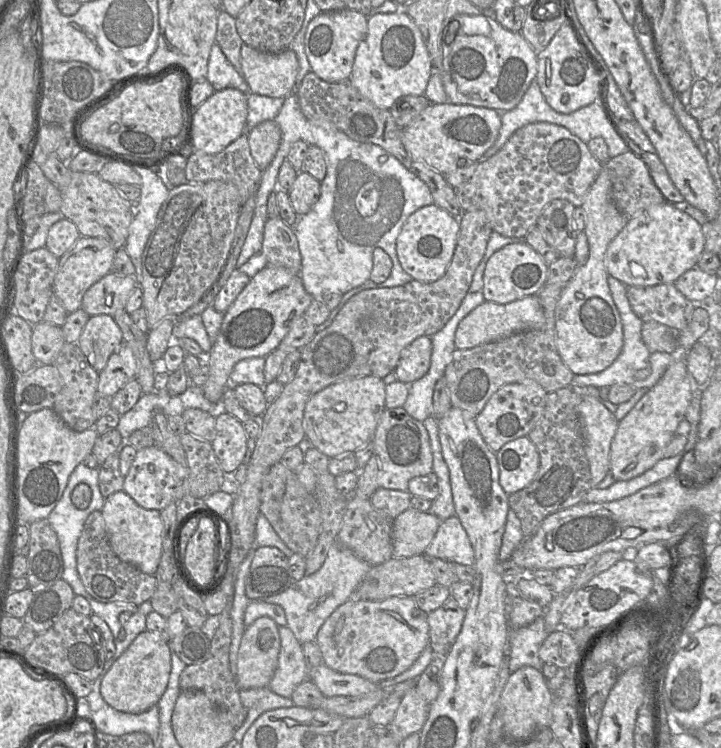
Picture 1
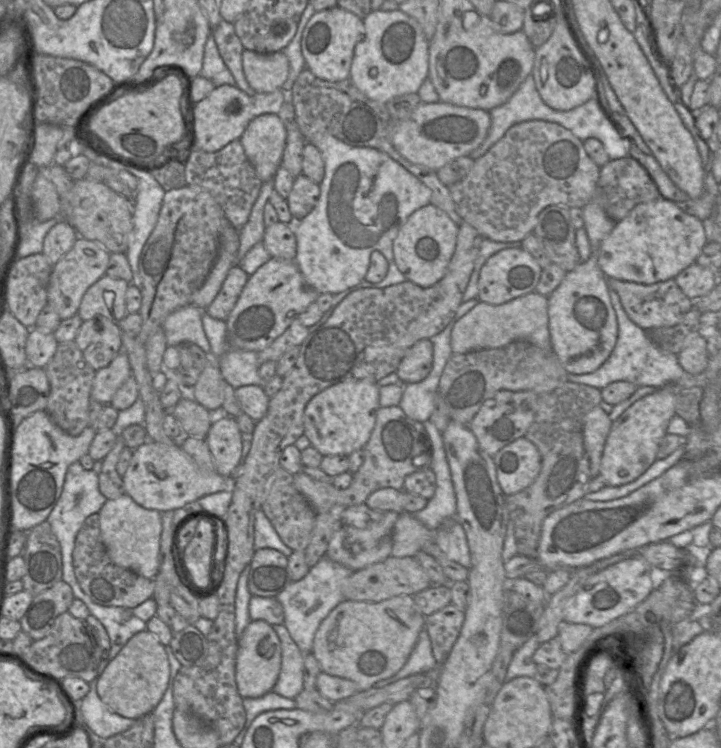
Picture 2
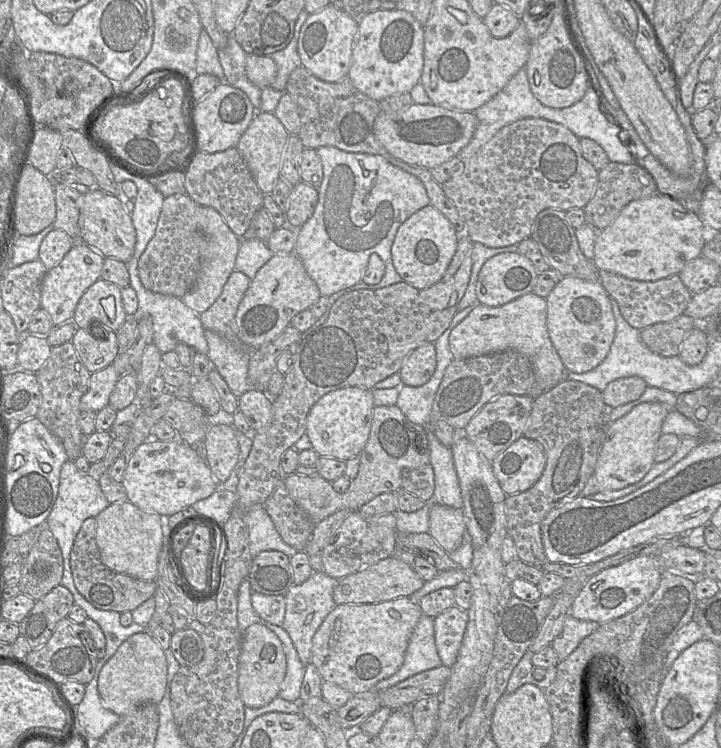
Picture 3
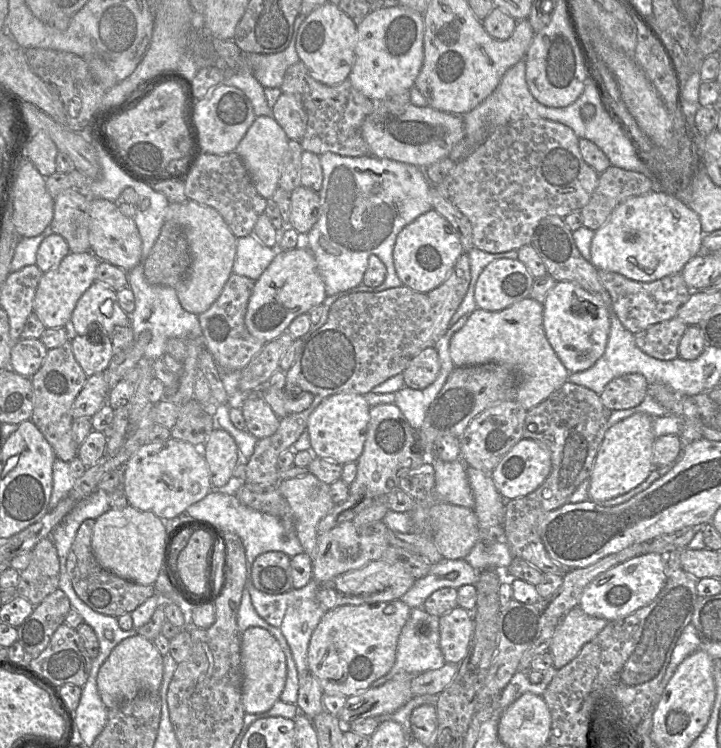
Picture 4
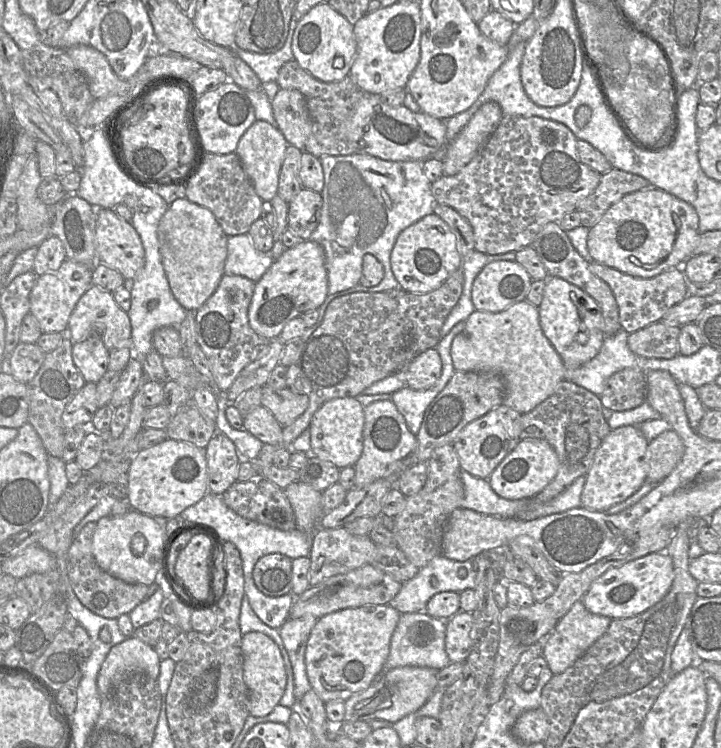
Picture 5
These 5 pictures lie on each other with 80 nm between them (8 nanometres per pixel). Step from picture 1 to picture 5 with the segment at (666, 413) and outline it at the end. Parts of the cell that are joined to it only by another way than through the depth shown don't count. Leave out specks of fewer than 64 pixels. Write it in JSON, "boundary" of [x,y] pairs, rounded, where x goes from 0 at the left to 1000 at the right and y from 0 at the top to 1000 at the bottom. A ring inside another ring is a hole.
{"boundary":[[[870,568],[850,574],[828,600],[806,660],[806,676],[836,683],[878,662],[893,647],[900,631],[897,599],[900,590],[885,570]]]}

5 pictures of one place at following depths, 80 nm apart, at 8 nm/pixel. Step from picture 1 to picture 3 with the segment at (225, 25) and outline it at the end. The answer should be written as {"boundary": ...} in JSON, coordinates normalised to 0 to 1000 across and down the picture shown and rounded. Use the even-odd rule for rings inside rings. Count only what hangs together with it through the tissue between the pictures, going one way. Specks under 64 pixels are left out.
{"boundary":[[[316,45],[313,61],[302,67],[304,82],[312,100],[312,110],[336,120],[358,148],[362,140],[363,119],[351,112],[341,100],[340,84],[343,74],[323,45]]]}

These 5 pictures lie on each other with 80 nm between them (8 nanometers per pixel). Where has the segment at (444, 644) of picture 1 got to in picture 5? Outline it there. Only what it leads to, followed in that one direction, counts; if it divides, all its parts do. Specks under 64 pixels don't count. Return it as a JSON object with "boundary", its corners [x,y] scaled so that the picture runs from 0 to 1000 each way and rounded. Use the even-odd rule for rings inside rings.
{"boundary":[[[637,816],[619,833],[617,870],[626,885],[644,885],[653,868],[653,818]]]}

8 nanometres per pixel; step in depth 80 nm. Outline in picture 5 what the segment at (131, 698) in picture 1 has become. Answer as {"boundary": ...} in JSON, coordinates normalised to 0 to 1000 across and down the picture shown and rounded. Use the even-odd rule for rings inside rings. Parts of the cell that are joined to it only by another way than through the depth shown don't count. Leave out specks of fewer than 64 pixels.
{"boundary":[[[186,850],[178,852],[173,857],[157,864],[148,874],[144,885],[141,886],[135,904],[135,920],[140,930],[140,939],[141,932],[151,930],[151,928],[154,928],[160,922],[165,913],[172,910],[180,902],[201,901],[209,908],[218,910],[222,897],[222,885],[223,882],[216,873],[214,865],[204,862],[202,860]]]}

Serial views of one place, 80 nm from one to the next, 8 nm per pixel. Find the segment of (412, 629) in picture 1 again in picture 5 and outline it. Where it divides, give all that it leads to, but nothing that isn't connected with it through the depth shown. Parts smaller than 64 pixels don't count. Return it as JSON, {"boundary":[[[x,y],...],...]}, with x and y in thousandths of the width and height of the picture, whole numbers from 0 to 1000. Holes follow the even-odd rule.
{"boundary":[[[515,807],[473,814],[441,826],[426,857],[423,889],[430,916],[448,939],[480,937],[519,913],[538,878],[542,850],[553,825],[555,818],[540,807]]]}

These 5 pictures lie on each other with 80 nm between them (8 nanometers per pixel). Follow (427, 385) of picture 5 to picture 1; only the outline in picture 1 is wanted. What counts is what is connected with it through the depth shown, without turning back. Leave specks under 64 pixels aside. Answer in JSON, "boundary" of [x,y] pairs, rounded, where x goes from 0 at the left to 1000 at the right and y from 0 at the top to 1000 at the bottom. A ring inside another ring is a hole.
{"boundary":[[[583,449],[564,461],[555,473],[546,493],[551,508],[571,513],[585,505],[598,488],[599,456],[595,449]]]}

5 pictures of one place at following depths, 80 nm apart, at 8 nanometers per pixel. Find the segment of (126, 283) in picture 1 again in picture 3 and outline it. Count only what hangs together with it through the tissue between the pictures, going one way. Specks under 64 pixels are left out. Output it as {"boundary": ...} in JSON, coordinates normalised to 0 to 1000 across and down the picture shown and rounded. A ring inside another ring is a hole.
{"boundary":[[[136,373],[111,398],[98,429],[108,439],[139,430],[162,444],[179,424],[169,406],[168,389],[164,381]]]}

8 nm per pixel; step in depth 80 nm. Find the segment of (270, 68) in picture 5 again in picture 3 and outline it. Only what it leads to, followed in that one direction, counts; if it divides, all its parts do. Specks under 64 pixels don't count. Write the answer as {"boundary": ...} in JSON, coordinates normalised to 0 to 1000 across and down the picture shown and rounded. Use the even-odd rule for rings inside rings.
{"boundary":[[[420,13],[411,27],[408,44],[401,59],[394,66],[373,74],[384,90],[384,100],[374,114],[374,116],[381,120],[395,122],[399,104],[405,95],[419,88],[413,71],[413,52],[416,40],[429,20],[426,15]]]}

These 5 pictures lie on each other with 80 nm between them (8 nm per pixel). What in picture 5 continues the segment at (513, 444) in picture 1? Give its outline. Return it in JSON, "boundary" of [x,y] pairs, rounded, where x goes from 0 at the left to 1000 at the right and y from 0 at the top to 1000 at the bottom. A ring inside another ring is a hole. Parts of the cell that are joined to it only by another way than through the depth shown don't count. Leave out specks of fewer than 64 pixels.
{"boundary":[[[723,587],[675,640],[682,654],[700,667],[736,666],[752,656],[771,636],[775,614],[763,592],[753,587]]]}

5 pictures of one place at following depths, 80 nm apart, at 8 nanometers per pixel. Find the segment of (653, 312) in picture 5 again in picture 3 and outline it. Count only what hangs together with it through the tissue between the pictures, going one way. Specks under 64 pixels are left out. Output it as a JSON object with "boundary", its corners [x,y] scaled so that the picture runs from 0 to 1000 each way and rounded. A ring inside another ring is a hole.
{"boundary":[[[831,362],[831,376],[846,398],[854,401],[867,429],[888,443],[910,432],[932,429],[949,420],[961,394],[940,366],[911,376],[885,376]]]}

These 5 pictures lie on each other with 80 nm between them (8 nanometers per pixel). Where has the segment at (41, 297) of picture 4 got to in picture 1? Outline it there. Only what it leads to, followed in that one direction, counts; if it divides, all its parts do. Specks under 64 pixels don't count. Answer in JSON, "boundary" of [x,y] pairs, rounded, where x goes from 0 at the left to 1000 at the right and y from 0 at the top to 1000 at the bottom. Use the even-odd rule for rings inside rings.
{"boundary":[[[111,316],[103,329],[82,345],[74,377],[74,394],[85,402],[94,420],[112,412],[118,390],[153,365],[161,334],[141,318]]]}

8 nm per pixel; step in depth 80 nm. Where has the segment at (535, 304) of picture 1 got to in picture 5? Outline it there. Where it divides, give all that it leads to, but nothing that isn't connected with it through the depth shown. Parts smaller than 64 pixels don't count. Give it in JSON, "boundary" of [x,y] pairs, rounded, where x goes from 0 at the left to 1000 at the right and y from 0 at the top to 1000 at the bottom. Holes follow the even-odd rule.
{"boundary":[[[731,401],[695,417],[659,414],[645,439],[628,453],[626,477],[632,496],[691,501],[699,513],[699,541],[730,553],[756,536],[784,507],[785,489],[755,448],[748,414]]]}

